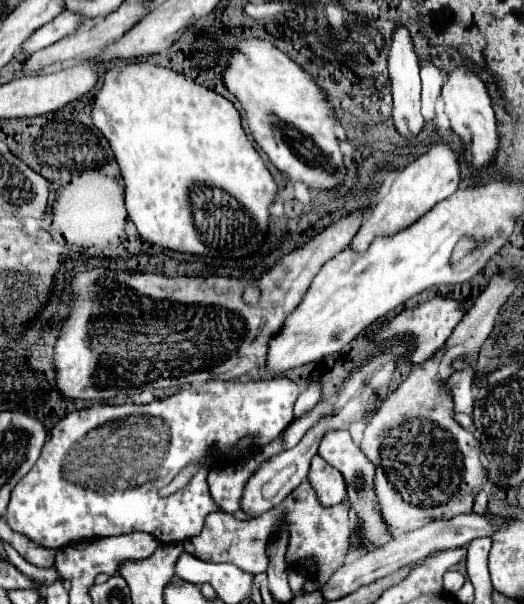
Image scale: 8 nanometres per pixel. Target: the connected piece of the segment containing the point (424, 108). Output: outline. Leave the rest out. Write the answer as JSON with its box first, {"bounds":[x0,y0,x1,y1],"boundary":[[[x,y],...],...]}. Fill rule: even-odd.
{"bounds":[419,57,445,121],"boundary":[[[421,57],[419,59],[419,67],[421,67],[421,83],[423,83],[423,91],[421,91],[421,113],[425,117],[425,121],[435,117],[435,99],[443,87],[445,75],[439,67],[433,65],[433,61],[429,57]]]}

